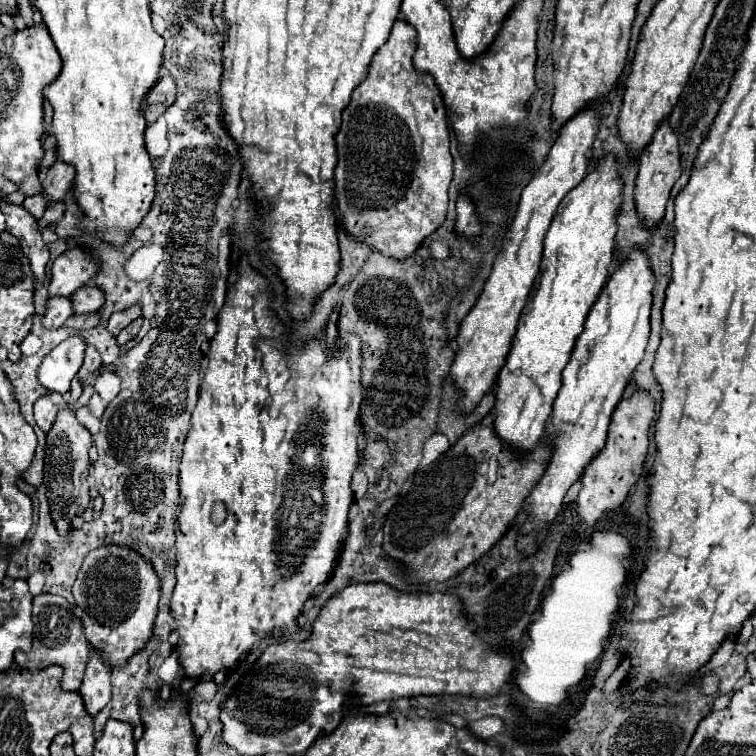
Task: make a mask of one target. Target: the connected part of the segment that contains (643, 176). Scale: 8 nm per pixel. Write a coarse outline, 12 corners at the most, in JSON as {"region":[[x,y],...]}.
{"region":[[664,121],[640,153],[634,201],[656,227],[678,181],[678,139]]}

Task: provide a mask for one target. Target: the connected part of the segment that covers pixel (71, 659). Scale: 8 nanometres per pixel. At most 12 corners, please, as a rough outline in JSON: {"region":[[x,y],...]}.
{"region":[[32,601],[34,645],[18,667],[60,665],[60,687],[76,691],[90,643],[72,605]]}

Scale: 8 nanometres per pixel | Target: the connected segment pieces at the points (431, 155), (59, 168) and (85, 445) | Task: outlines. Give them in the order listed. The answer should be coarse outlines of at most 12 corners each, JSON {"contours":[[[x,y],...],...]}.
{"contours":[[[396,21],[336,135],[350,237],[402,261],[452,181],[446,105]],[[56,161],[40,175],[48,205],[64,199],[74,167]],[[70,409],[48,433],[50,515],[66,537],[90,503],[92,435]]]}

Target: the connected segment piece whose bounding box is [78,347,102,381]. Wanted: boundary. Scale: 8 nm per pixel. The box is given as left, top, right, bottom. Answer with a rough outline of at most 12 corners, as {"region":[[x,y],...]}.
{"region":[[86,347],[78,379],[98,371],[102,361],[94,347]]}

